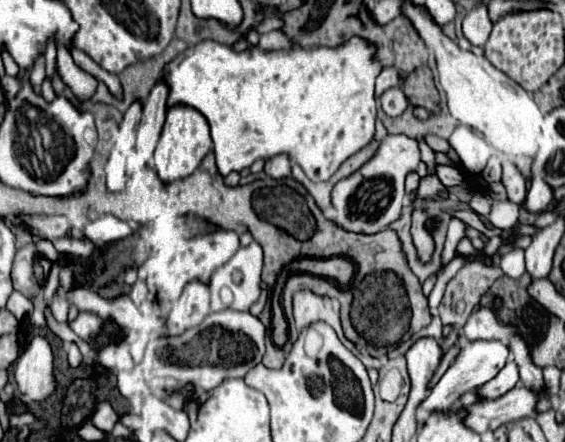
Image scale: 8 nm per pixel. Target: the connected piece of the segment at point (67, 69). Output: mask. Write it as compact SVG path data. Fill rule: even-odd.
M59 44L59 50L57 50L57 72L61 76L61 80L73 90L75 98L79 102L85 102L85 100L91 100L91 96L95 94L97 90L97 78L93 78L91 74L87 74L85 70L81 70L71 54L67 52L65 46Z

